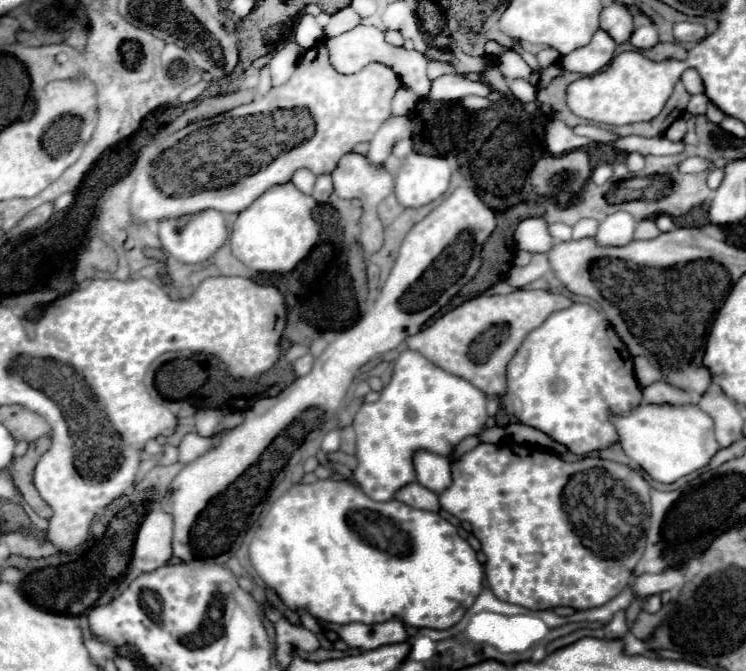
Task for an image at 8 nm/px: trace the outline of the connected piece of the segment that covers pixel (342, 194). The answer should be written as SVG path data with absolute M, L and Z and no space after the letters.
M345 154L333 170L333 186L339 198L357 198L365 204L377 204L393 192L393 176L381 168L369 168L369 160L361 154Z

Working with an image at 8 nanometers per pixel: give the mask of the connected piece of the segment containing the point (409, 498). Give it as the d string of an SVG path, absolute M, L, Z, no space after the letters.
M413 482L413 484L407 484L405 488L401 488L401 492L397 492L395 496L397 500L413 506L413 508L421 508L421 510L429 510L429 512L439 512L441 510L441 504L437 504L437 494L427 490L425 486Z

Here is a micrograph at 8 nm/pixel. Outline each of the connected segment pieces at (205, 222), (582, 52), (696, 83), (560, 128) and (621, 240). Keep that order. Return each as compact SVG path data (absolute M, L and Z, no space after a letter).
M209 210L209 212L201 212L197 216L183 216L181 220L163 220L159 224L159 238L163 248L177 258L179 262L185 264L201 264L207 262L225 242L227 242L227 224L225 224L225 216L217 210Z
M597 30L591 44L561 56L561 66L569 72L591 76L613 60L615 48L617 48L617 44L613 42L613 38L607 32Z
M687 68L683 72L681 80L683 80L689 94L701 94L703 92L703 82L701 82L701 76L699 76L699 72L695 68Z
M551 120L547 126L547 140L545 142L547 142L547 150L553 156L561 156L561 154L567 154L571 150L587 146L589 138L575 136L569 126L561 124L559 120Z
M615 212L607 216L595 234L597 246L625 246L633 240L635 218L629 212Z

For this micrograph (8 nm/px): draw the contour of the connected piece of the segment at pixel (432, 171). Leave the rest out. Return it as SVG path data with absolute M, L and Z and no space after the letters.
M409 154L395 180L395 196L403 208L419 208L447 192L451 166L445 158Z

